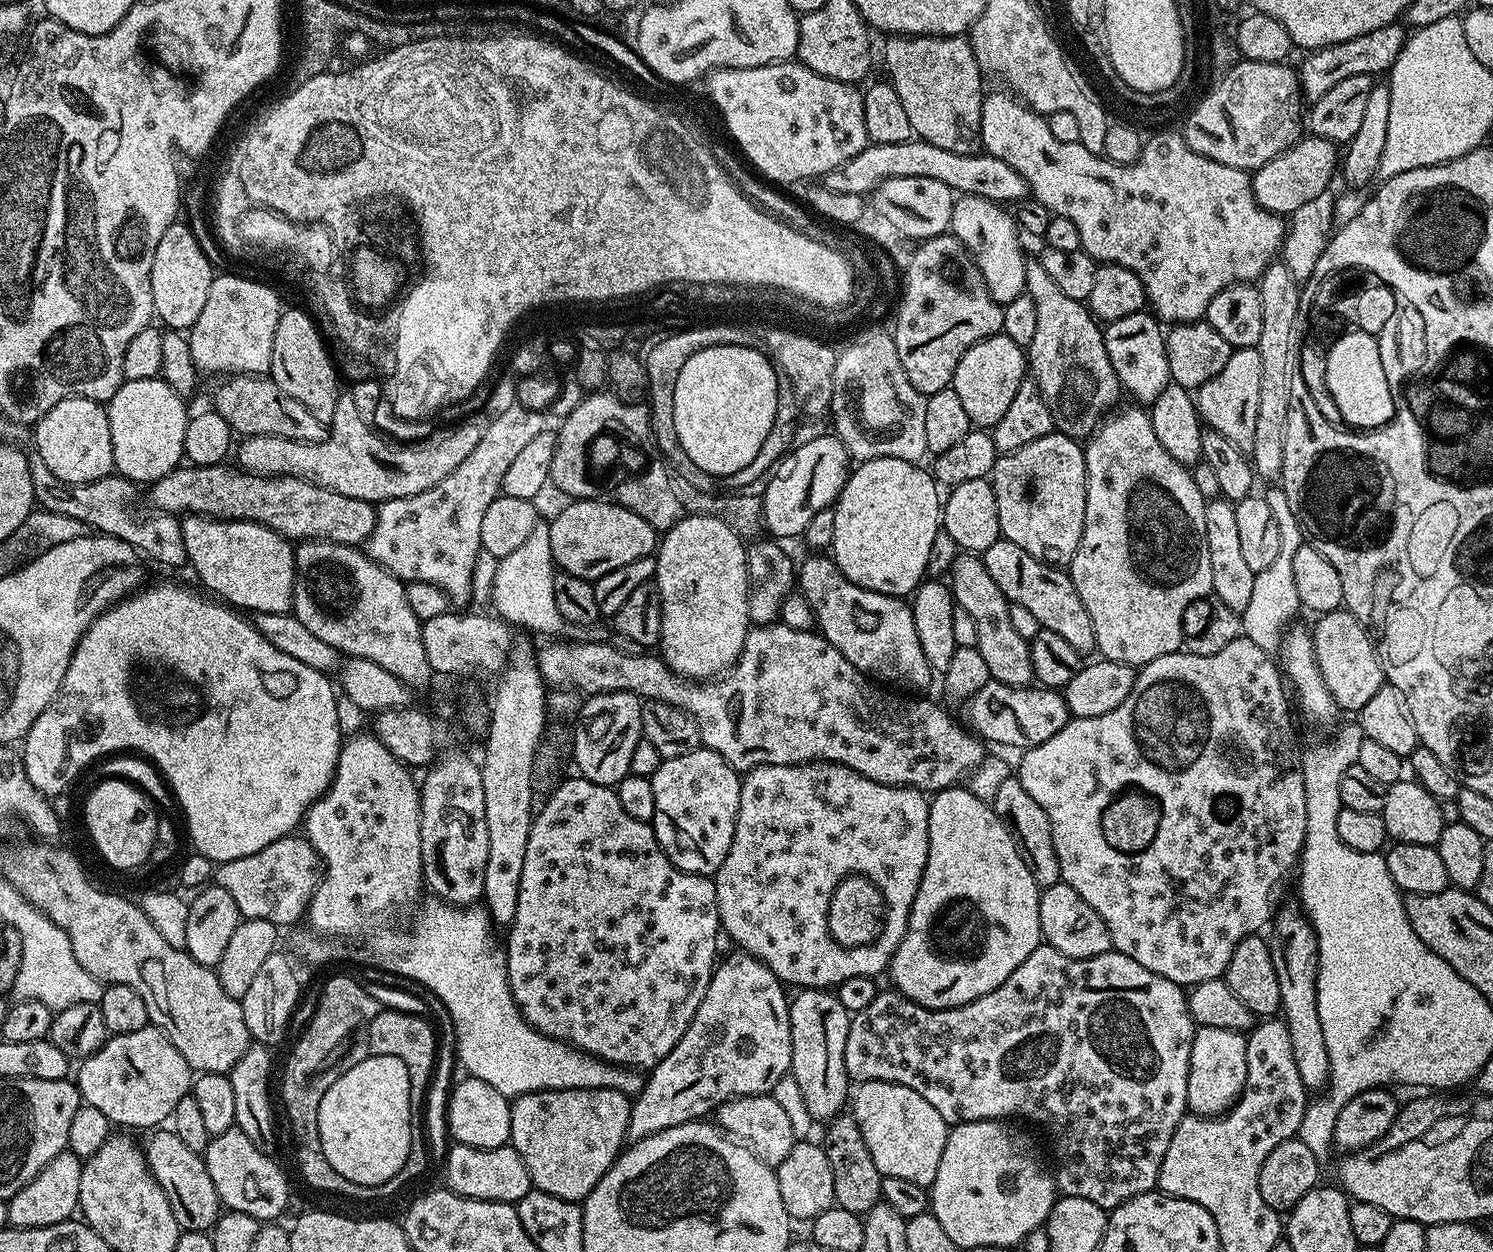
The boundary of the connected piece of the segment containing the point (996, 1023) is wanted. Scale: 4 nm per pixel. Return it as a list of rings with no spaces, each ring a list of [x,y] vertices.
[[[1042,942],[1036,947],[1034,954],[1030,954],[1030,958],[1026,958],[1026,962],[1022,962],[1022,966],[1018,966],[1018,970],[1014,970],[1014,974],[1010,974],[1010,978],[1006,978],[1006,982],[1002,982],[1002,986],[998,986],[998,990],[990,990],[990,994],[986,994],[974,1002],[963,1004],[957,1008],[923,1008],[921,1004],[915,1004],[910,998],[903,996],[901,992],[895,990],[887,991],[877,991],[874,1002],[870,1002],[870,1006],[866,1006],[866,1010],[862,1010],[852,1016],[850,1034],[846,1034],[846,1050],[844,1051],[849,1081],[861,1085],[866,1082],[881,1080],[882,1082],[897,1084],[898,1086],[906,1086],[910,1090],[922,1094],[922,1098],[926,1098],[926,1102],[930,1102],[930,1106],[934,1106],[934,1110],[938,1110],[938,1114],[942,1114],[942,1118],[949,1126],[965,1124],[966,1122],[978,1122],[979,1120],[999,1120],[1004,1122],[1009,1119],[1007,1116],[1021,1116],[1022,1119],[1029,1120],[1032,1124],[1037,1124],[1048,1135],[1048,1140],[1052,1143],[1052,1156],[1056,1159],[1056,1168],[1054,1164],[1056,1191],[1060,1196],[1086,1198],[1086,1202],[1094,1202],[1094,1206],[1111,1210],[1117,1208],[1120,1204],[1125,1204],[1130,1198],[1134,1198],[1138,1194],[1153,1191],[1159,1185],[1162,1158],[1166,1158],[1166,1150],[1170,1147],[1170,1138],[1174,1138],[1174,1130],[1178,1126],[1178,1122],[1189,1111],[1186,1086],[1188,1085],[1188,1075],[1190,1074],[1190,1046],[1194,1042],[1194,1034],[1198,1026],[1190,1018],[1188,997],[1181,985],[1170,982],[1170,978],[1162,978],[1162,974],[1154,974],[1154,970],[1146,970],[1146,966],[1138,966],[1138,962],[1134,962],[1134,958],[1126,958],[1126,954],[1115,950],[1106,954],[1098,954],[1094,958],[1082,958],[1079,960],[1054,950],[1047,942]]]

